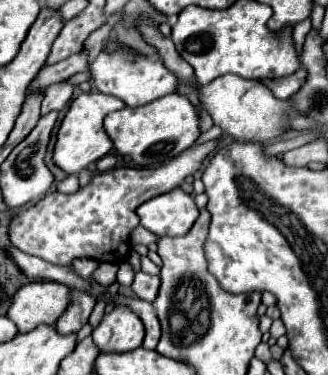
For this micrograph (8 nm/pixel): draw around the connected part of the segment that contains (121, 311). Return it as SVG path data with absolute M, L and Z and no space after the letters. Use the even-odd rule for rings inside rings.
M115 306L91 334L101 352L129 352L143 344L145 326L129 306Z

